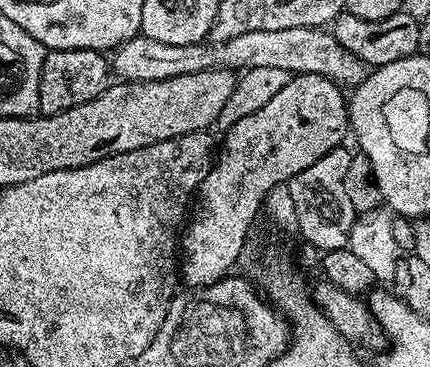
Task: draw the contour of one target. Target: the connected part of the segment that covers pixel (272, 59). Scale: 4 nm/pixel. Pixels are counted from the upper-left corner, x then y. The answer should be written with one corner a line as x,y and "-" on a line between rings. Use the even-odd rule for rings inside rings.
301,27
242,33
241,37
220,43
204,41
193,45
164,45
145,34
133,36
116,47
109,59
120,80
132,83
165,81
185,73
201,73
222,69
242,73
253,69
285,69
294,75
323,75
347,89
354,89
367,78
369,71
349,49
336,41
334,34
323,27

